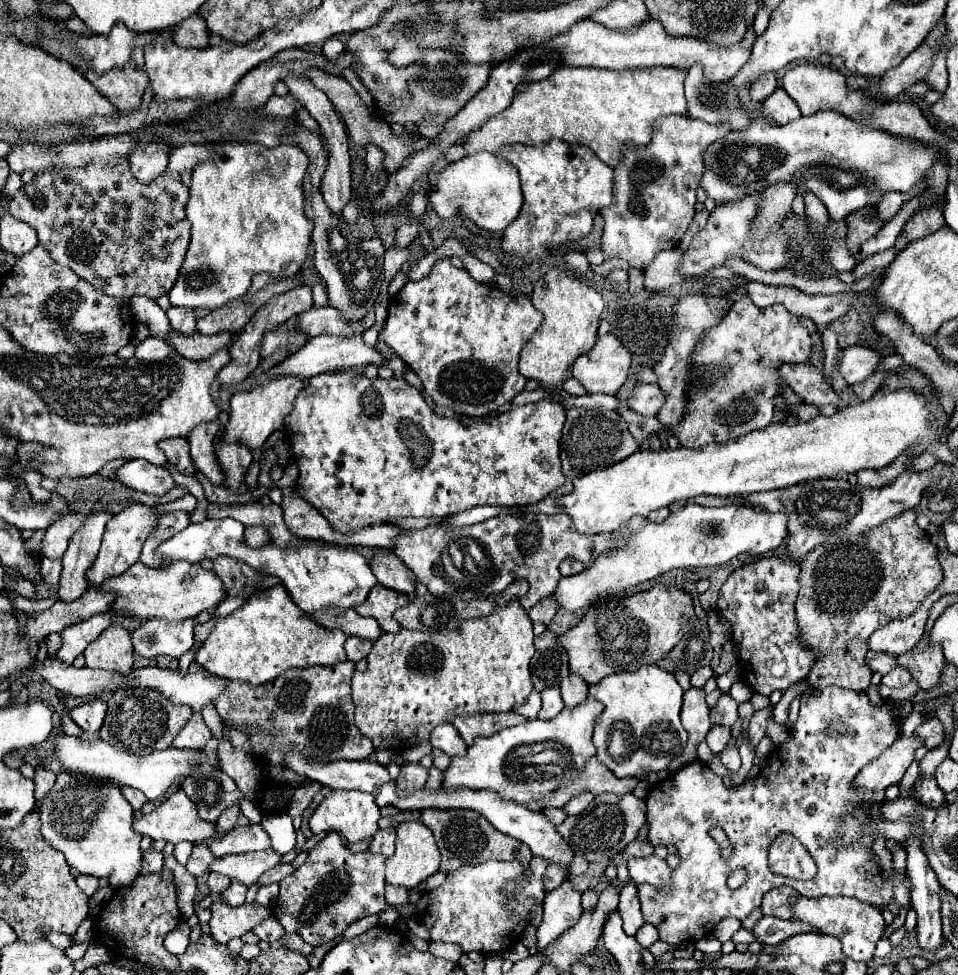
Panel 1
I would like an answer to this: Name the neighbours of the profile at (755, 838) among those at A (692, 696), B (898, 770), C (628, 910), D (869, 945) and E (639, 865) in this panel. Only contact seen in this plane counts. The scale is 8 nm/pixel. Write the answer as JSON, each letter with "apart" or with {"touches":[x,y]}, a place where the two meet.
{"A":{"touches":[690,763]},"B":{"touches":[865,765]},"C":{"touches":[639,904]},"D":{"touches":[842,896]},"E":{"touches":[656,886]}}

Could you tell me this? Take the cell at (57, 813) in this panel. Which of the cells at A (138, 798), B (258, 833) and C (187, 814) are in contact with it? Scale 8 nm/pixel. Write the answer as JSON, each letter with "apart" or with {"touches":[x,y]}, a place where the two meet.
{"A":{"touches":[126,799]},"B":"apart","C":{"touches":[133,829]}}

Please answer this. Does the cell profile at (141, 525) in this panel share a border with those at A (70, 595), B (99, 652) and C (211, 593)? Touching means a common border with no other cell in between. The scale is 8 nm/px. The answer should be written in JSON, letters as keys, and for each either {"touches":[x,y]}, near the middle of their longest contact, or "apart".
{"A":{"touches":[98,551]},"B":"apart","C":{"touches":[119,574]}}

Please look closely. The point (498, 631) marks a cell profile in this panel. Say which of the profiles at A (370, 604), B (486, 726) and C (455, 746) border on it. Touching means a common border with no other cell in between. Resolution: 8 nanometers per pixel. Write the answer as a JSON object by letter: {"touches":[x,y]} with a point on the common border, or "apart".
{"A":{"touches":[392,633]},"B":{"touches":[480,712]},"C":{"touches":[436,726]}}

